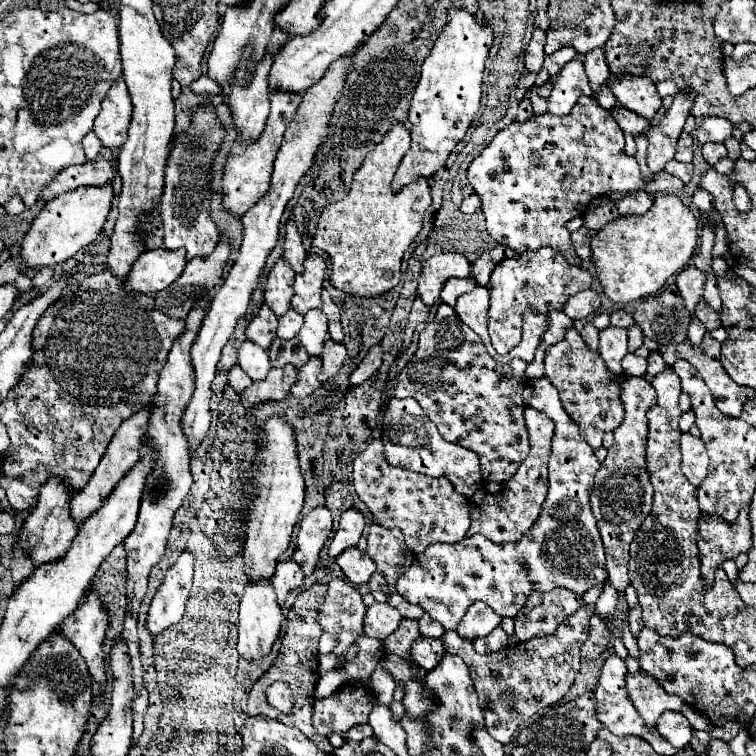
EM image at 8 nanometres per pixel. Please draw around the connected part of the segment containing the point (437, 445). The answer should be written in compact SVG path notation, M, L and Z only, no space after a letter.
M407 397L407 399L391 399L385 409L383 419L383 441L385 441L385 457L393 467L403 467L409 471L423 473L427 477L447 477L457 493L471 499L473 493L481 487L481 469L479 459L473 451L445 441L437 431L435 423L423 413L421 405Z

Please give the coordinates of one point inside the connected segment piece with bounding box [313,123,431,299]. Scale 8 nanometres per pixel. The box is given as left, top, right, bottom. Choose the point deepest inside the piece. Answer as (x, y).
(365, 236)

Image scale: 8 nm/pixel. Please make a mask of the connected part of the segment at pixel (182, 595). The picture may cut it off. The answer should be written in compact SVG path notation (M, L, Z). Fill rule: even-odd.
M183 551L167 571L167 577L163 579L157 595L153 597L147 615L147 625L153 635L161 633L165 627L171 627L179 623L179 619L183 619L189 593L193 589L191 575L195 575L195 559L189 551Z

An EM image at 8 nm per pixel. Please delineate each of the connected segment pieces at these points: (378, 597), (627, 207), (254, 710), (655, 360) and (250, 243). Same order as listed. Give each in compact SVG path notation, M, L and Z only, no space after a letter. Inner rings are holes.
M373 523L373 525L369 527L367 541L369 541L367 553L369 553L369 557L371 557L371 559L375 561L375 565L377 565L377 571L375 571L373 577L369 579L369 589L371 589L373 597L375 597L375 601L389 603L389 605L397 607L399 613L401 613L405 619L421 619L425 611L423 611L419 605L413 605L413 603L409 603L407 599L403 599L403 597L397 593L397 587L395 587L397 579L409 571L409 567L411 567L411 563L413 563L413 559L415 559L415 557L411 555L411 551L407 551L407 545L405 545L405 541L403 541L401 531L399 531L399 529L385 529L385 527Z
M635 191L631 195L625 195L619 203L617 209L621 215L643 215L651 209L653 199L649 197L649 193L645 191Z
M313 585L305 591L299 593L295 605L291 607L289 611L289 617L287 617L287 631L281 639L281 651L277 655L277 659L273 661L273 665L269 667L269 671L253 685L251 693L249 693L249 703L247 703L247 713L249 715L265 715L269 719L277 719L289 727L297 727L305 737L309 737L321 751L325 753L333 753L333 747L329 743L327 737L321 737L321 735L315 735L315 729L311 727L311 707L313 707L313 685L317 681L317 643L319 643L319 637L323 633L321 625L317 623L317 613L323 605L323 597L327 595L327 585ZM275 681L283 681L283 683L289 683L291 691L293 691L293 697L295 697L295 707L293 707L293 715L283 715L279 711L275 711L269 703L267 703L267 697L265 697L265 689L275 683Z
M653 351L653 353L649 355L647 363L649 363L649 367L647 367L647 373L645 373L645 379L647 379L647 381L651 381L655 375L663 373L663 371L669 367L669 365L663 361L663 357L661 357L661 353L659 353L659 351Z
M353 55L341 57L335 63L331 63L331 67L327 69L327 73L323 75L321 81L317 81L313 87L309 87L305 91L303 101L301 101L293 121L289 123L289 127L287 127L287 131L283 135L283 143L281 143L279 155L275 159L275 169L273 169L269 191L241 217L243 219L243 243L241 243L241 249L239 249L239 257L237 257L233 269L229 271L223 287L219 289L219 293L211 301L211 307L205 313L201 331L199 331L199 335L197 335L193 347L191 347L191 363L193 363L193 371L195 371L195 391L193 391L193 397L187 403L187 407L183 411L183 417L181 417L181 429L183 429L183 435L187 437L187 447L189 447L191 455L199 449L201 441L209 435L209 425L211 425L211 413L209 413L211 381L215 377L217 363L221 359L221 349L225 347L225 343L233 335L237 321L247 311L247 305L251 301L251 293L259 283L259 273L261 273L261 269L265 265L265 259L267 259L267 255L271 253L271 249L277 243L279 221L281 221L281 215L283 215L289 199L293 197L295 187L299 185L303 175L313 167L313 161L319 155L319 149L321 149L323 141L327 139L327 133L329 133L327 127L329 127L331 113L333 113L333 105L343 95L345 79L351 73L351 69L353 69Z

